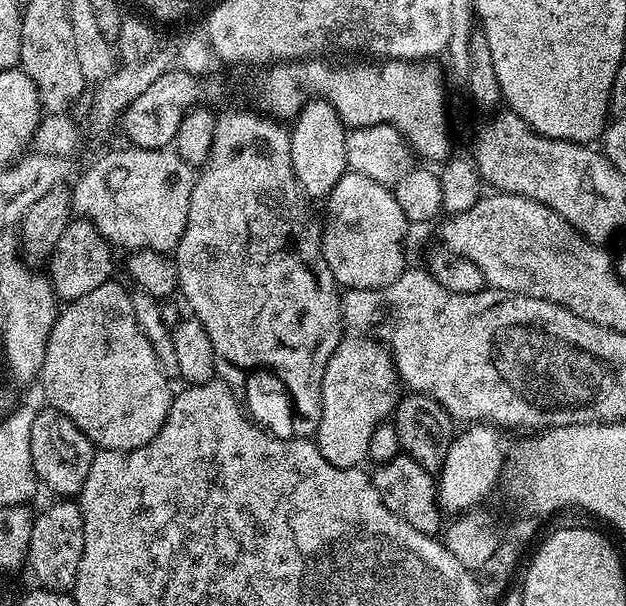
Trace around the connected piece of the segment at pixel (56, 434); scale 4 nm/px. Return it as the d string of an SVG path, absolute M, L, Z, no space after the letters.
M43 406L36 411L33 418L33 430L29 430L29 450L33 458L33 470L36 481L43 484L54 495L59 498L78 497L79 491L85 486L85 478L89 478L89 466L93 466L93 458L96 454L96 447L91 443L89 437L71 421L65 414L50 406Z

